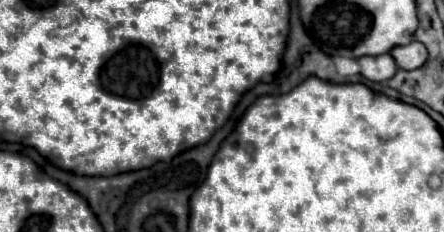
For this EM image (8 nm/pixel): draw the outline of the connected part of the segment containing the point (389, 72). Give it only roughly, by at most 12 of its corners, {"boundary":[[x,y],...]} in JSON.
{"boundary":[[391,54],[361,58],[361,74],[387,82],[399,68]]}

